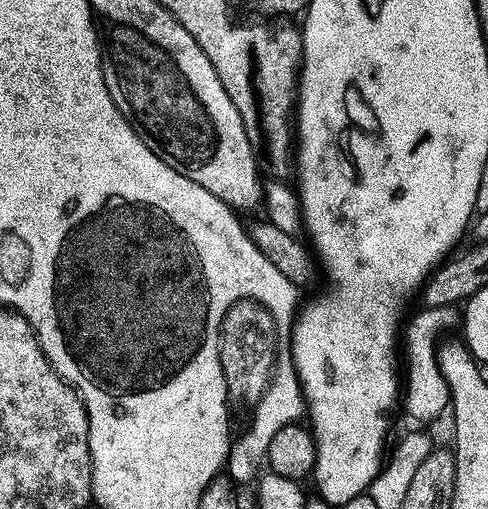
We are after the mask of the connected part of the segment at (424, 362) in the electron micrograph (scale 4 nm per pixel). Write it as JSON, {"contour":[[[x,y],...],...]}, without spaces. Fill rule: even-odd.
{"contour":[[[456,306],[438,307],[437,309],[424,308],[416,315],[404,330],[404,346],[408,348],[408,392],[404,394],[409,414],[422,421],[432,422],[438,419],[445,411],[449,411],[452,401],[450,387],[440,370],[438,353],[442,334],[461,321],[461,313]]]}

